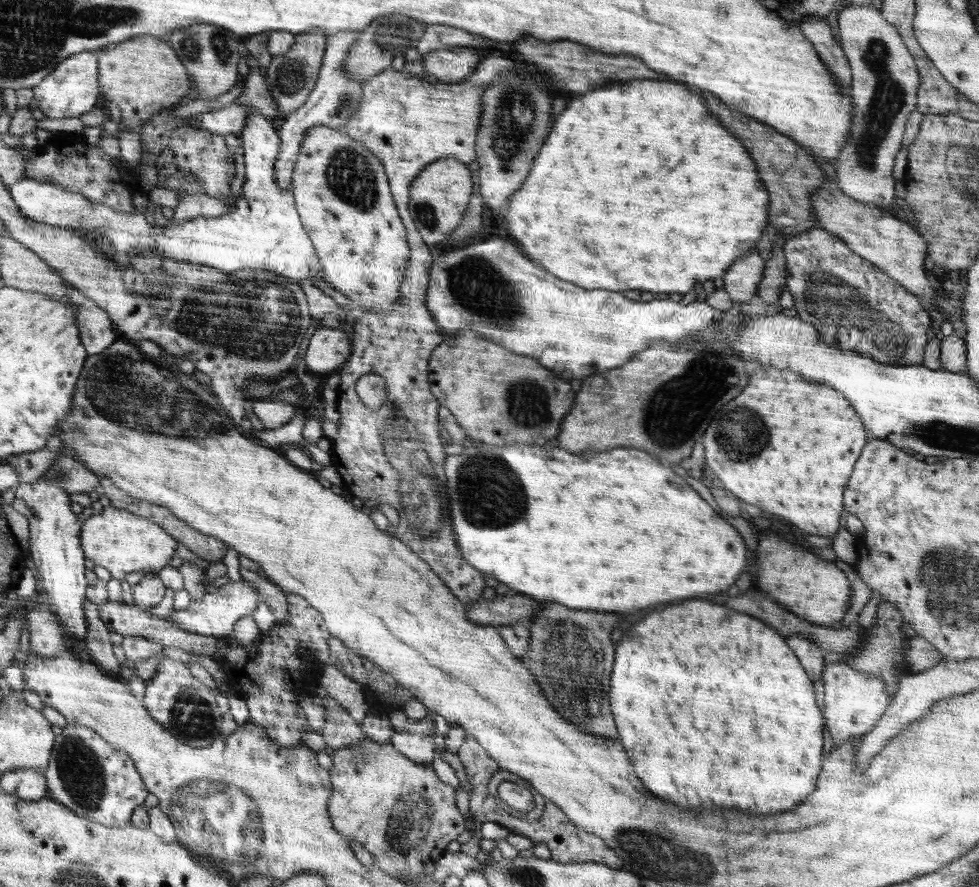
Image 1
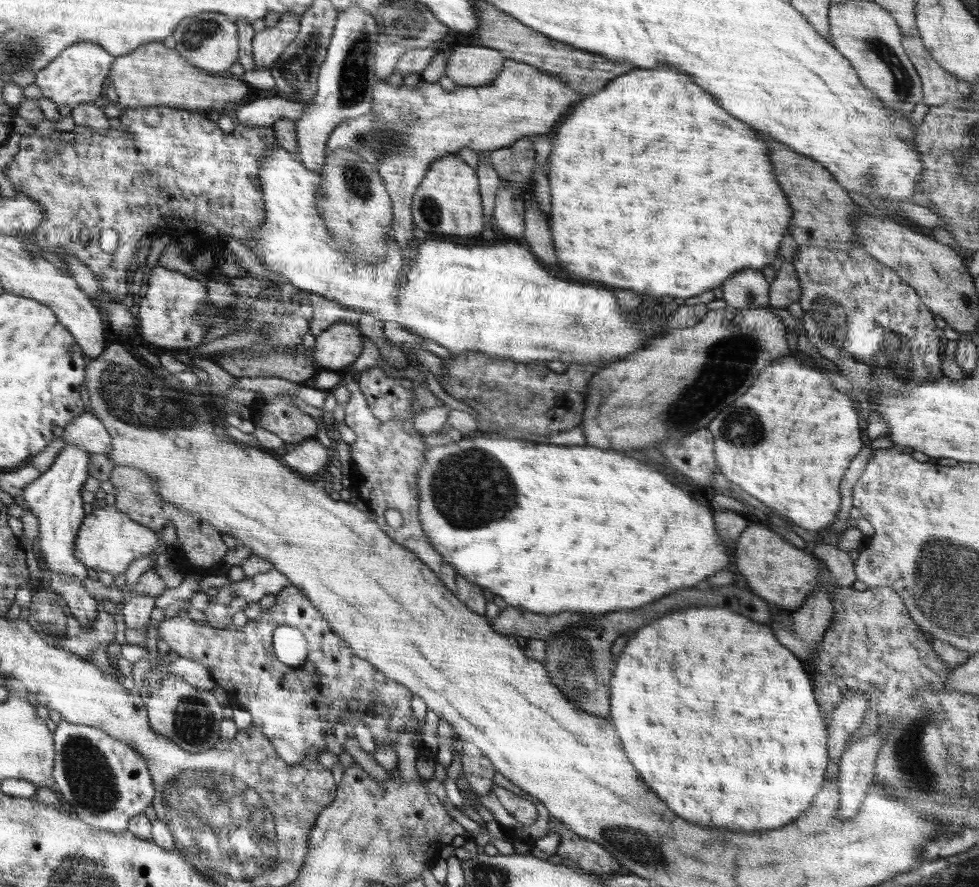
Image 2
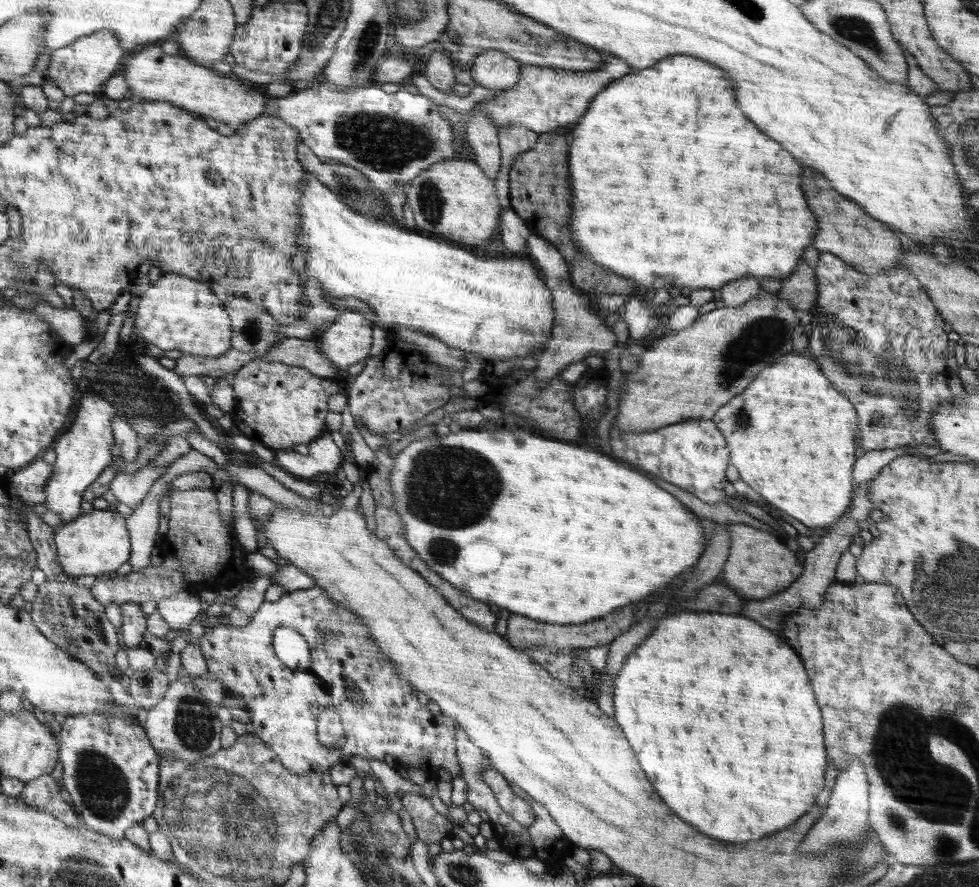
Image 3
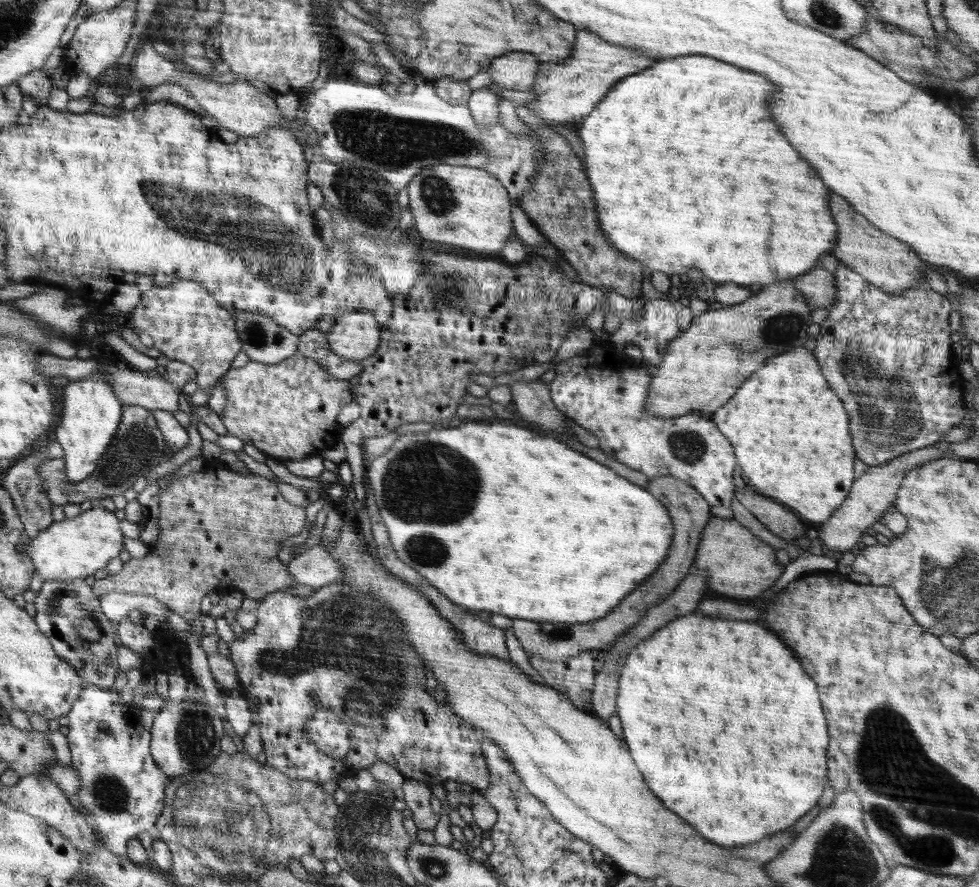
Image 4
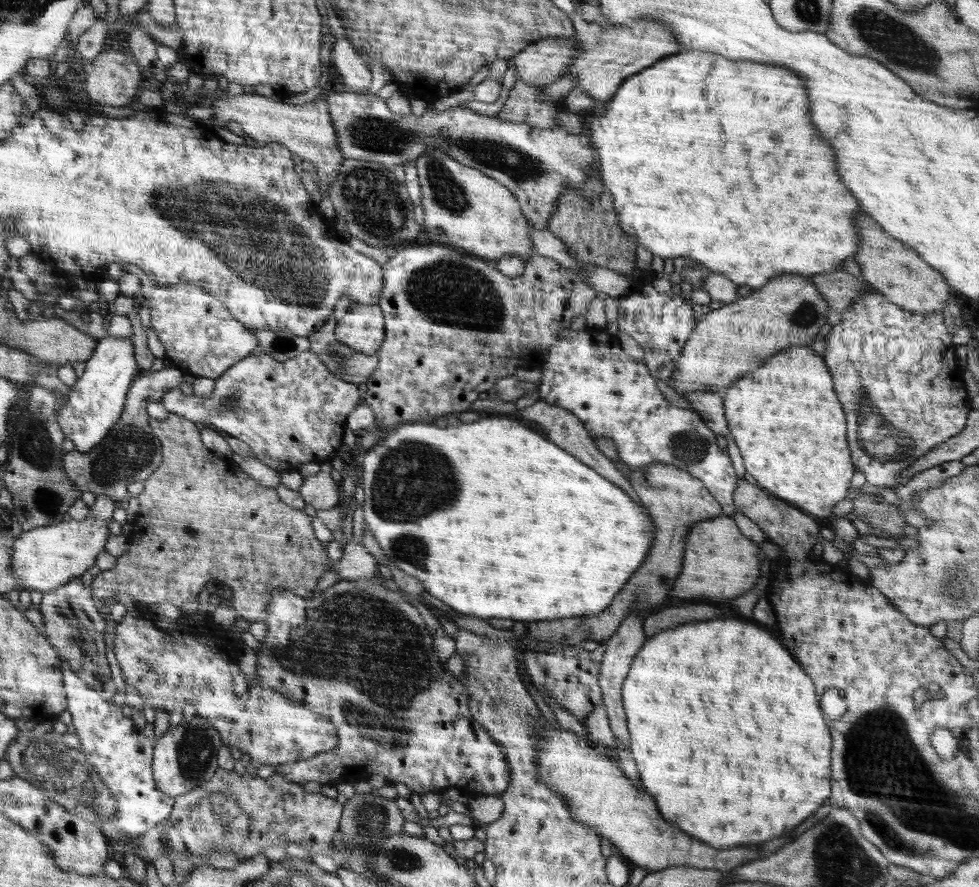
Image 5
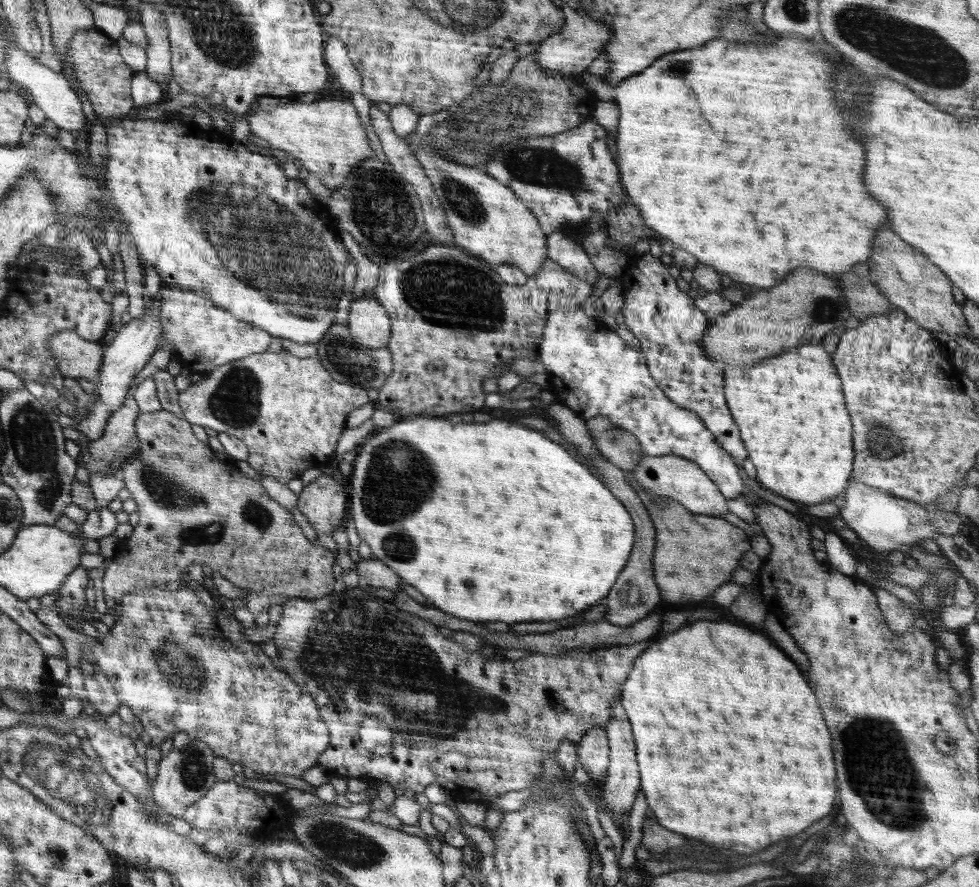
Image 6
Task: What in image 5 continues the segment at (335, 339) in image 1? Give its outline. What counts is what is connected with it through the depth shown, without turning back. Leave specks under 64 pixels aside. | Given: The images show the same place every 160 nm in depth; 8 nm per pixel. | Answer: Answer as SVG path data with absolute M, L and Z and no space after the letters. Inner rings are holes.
M354 304L335 328L336 340L364 354L374 354L385 342L385 314L378 305Z

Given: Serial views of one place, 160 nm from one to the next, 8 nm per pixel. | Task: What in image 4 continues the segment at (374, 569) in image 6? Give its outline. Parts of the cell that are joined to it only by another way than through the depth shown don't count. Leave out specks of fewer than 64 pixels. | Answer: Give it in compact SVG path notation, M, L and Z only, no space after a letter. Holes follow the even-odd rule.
M321 544L313 545L287 564L296 584L311 586L315 590L342 581L342 566Z

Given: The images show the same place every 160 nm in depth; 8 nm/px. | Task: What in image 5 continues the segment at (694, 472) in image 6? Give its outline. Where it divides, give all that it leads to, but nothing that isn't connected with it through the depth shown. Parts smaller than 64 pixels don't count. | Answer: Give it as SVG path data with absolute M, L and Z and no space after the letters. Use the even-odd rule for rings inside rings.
M650 464L649 467L631 470L630 483L640 496L641 504L648 510L655 526L654 544L650 547L642 566L604 611L597 615L528 624L528 636L531 639L548 641L554 646L554 651L572 650L576 646L594 646L610 638L632 611L655 611L655 607L668 598L670 589L682 572L685 536L689 528L697 522L723 515L721 505L714 500L702 481L670 464Z

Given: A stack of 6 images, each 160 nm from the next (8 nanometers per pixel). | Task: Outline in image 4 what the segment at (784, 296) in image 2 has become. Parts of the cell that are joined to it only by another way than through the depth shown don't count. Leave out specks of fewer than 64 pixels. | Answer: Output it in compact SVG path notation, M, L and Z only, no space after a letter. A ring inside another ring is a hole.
M816 266L803 275L795 277L792 282L800 292L803 292L807 298L806 302L812 310L814 308L828 308L837 300L833 271Z

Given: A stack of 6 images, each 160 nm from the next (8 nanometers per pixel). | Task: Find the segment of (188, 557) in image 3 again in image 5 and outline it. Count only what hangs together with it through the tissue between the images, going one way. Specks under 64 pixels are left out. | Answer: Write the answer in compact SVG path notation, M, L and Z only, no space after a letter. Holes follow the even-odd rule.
M170 413L166 418L149 418L154 437L162 446L162 462L144 483L144 490L135 495L140 503L132 531L128 534L129 551L117 558L116 566L98 574L89 587L93 598L104 602L109 596L128 594L149 608L170 602L181 608L191 598L203 597L209 582L223 581L233 591L233 608L247 621L264 621L273 592L290 591L310 598L316 585L329 568L325 543L320 544L312 532L310 518L304 510L292 510L278 500L276 488L258 484L243 474L232 458L219 455L202 442L202 423Z

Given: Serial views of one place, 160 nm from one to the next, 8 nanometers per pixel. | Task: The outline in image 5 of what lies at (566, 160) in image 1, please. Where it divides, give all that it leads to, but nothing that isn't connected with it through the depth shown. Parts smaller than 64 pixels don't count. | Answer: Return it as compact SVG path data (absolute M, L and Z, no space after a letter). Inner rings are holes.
M686 50L676 56L668 56L666 60L659 60L656 64L641 70L640 76L636 73L625 79L624 83L618 87L614 98L604 106L606 112L604 114L594 113L594 117L598 118L585 124L585 128L591 145L597 152L596 158L599 164L599 174L602 176L601 181L608 186L606 190L610 190L614 196L616 214L618 214L617 217L623 230L630 232L630 236L634 236L638 244L646 246L652 254L658 254L663 260L676 258L676 256L688 256L692 260L706 264L706 268L710 268L712 272L724 274L728 280L736 278L734 284L738 286L748 284L753 290L757 290L764 286L772 276L780 276L784 272L804 274L804 277L810 278L814 274L842 270L843 261L854 258L859 249L859 238L854 226L854 220L860 212L858 202L850 194L850 190L846 190L840 176L836 174L836 156L830 144L826 144L814 132L814 126L810 124L810 116L808 116L808 104L810 102L806 96L806 88L800 76L796 76L788 68L758 64L750 60L732 62L732 60L726 60L724 56L718 56L716 52Z

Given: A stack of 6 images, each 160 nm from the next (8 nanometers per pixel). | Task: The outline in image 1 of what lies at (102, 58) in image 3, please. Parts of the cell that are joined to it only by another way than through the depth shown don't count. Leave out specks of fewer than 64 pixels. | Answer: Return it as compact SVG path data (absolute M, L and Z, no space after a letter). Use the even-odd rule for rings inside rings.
M84 51L69 56L36 87L32 87L33 99L48 118L82 117L95 108L99 96L99 62L95 51Z

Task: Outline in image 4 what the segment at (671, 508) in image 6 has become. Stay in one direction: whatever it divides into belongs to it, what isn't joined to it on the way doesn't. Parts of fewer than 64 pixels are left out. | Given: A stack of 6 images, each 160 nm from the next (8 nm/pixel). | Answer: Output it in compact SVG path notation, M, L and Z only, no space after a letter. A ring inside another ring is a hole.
M711 517L706 523L697 546L693 566L690 574L696 571L706 571L707 588L726 594L726 596L740 596L740 598L757 599L774 584L785 567L776 561L776 549L758 539L750 533L736 519Z

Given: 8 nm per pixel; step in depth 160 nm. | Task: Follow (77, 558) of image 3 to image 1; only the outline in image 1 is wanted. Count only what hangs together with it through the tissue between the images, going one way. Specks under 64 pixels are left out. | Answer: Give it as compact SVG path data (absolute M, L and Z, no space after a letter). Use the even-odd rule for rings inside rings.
M114 506L105 507L100 514L87 513L87 518L82 527L82 544L86 558L92 560L95 565L104 566L110 571L112 578L122 582L122 599L127 605L134 605L133 592L129 583L125 580L128 573L132 572L157 572L169 566L177 548L178 540L160 524L150 521L146 517L138 517L134 513L127 512Z

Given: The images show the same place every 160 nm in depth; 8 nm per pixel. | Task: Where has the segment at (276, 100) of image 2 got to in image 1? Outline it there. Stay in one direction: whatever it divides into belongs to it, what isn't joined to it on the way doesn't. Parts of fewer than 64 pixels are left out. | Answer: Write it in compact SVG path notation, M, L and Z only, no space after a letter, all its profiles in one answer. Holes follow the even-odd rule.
M236 103L228 108L200 113L190 120L198 127L217 135L239 134L246 124L247 112Z

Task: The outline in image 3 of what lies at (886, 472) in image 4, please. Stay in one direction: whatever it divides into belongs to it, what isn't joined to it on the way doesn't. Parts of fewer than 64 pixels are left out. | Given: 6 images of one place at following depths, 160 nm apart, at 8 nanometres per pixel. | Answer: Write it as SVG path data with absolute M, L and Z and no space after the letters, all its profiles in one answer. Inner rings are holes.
M859 483L853 488L854 498L851 499L851 506L846 510L846 514L839 517L833 524L828 526L825 536L821 536L819 543L805 554L804 572L796 582L790 583L784 591L777 592L768 599L762 599L760 602L750 600L744 608L742 608L742 616L758 622L764 628L770 628L772 632L780 632L782 630L782 620L789 614L795 613L799 606L806 605L811 609L818 608L823 603L823 594L826 592L827 586L835 582L837 564L843 552L849 550L852 538L859 534L858 522L867 520L872 511L869 494L867 493L867 484Z

